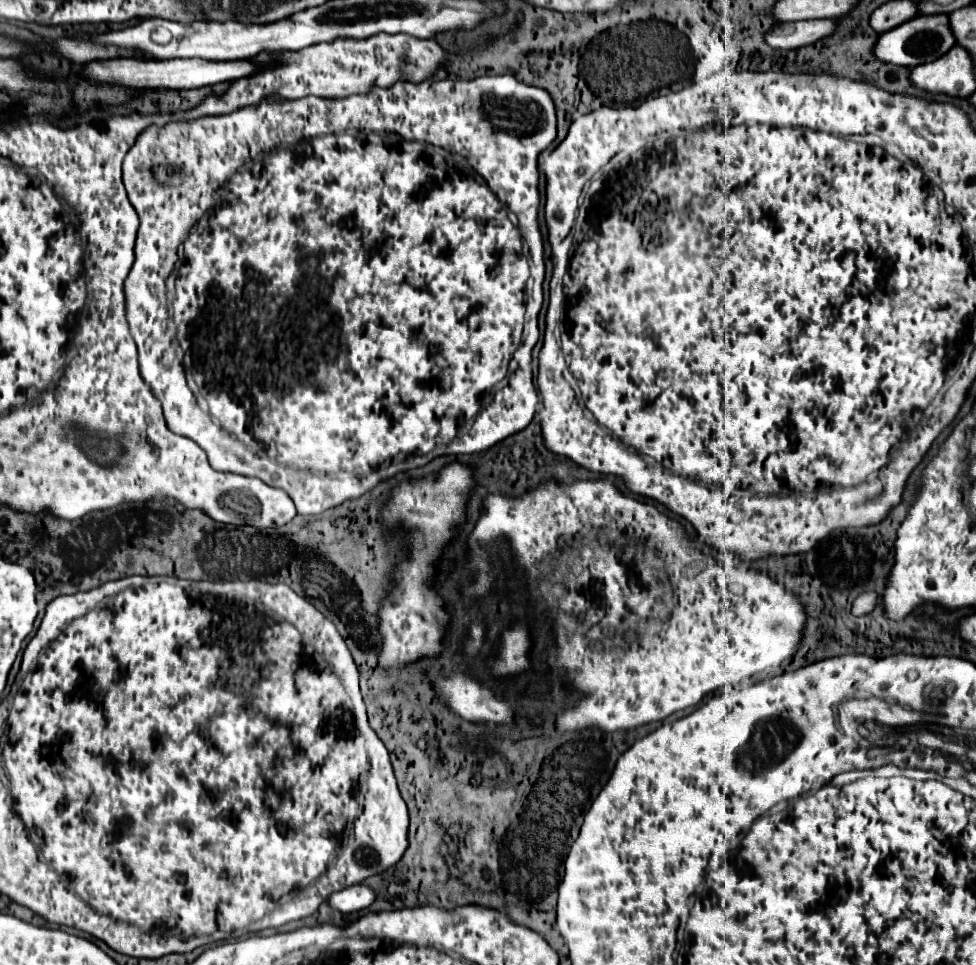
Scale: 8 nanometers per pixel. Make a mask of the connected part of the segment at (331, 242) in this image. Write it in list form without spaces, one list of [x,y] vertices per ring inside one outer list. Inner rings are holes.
[[[504,74],[504,76],[484,76],[484,78],[474,78],[474,80],[440,80],[440,82],[436,82],[436,80],[424,80],[424,82],[420,82],[420,84],[410,84],[410,82],[398,82],[398,84],[394,84],[394,86],[392,86],[392,88],[372,88],[372,92],[370,92],[370,94],[362,94],[362,96],[348,96],[348,98],[338,98],[338,100],[328,100],[328,98],[316,98],[316,96],[308,96],[308,98],[300,98],[300,100],[282,100],[282,102],[274,102],[274,100],[262,100],[262,104],[260,104],[260,106],[256,106],[256,108],[254,108],[254,106],[250,106],[250,108],[242,108],[242,110],[236,110],[236,112],[232,112],[232,114],[226,114],[226,116],[206,116],[206,118],[200,118],[200,120],[192,120],[192,122],[170,122],[170,124],[166,124],[166,126],[164,126],[164,128],[158,128],[158,126],[150,126],[150,128],[148,128],[148,130],[144,130],[144,132],[142,132],[142,134],[140,134],[140,136],[138,136],[138,140],[136,140],[136,144],[134,144],[134,146],[132,146],[132,148],[130,148],[130,152],[128,152],[128,154],[126,154],[126,158],[124,158],[124,166],[122,166],[122,172],[124,172],[124,186],[126,186],[126,192],[128,192],[128,200],[130,200],[130,204],[132,204],[132,206],[134,206],[134,210],[136,210],[136,212],[138,212],[138,218],[140,218],[140,228],[138,228],[138,238],[136,238],[136,246],[134,246],[134,254],[136,254],[136,260],[134,260],[134,266],[132,266],[132,270],[130,270],[130,274],[128,274],[128,276],[126,276],[126,280],[124,280],[124,296],[126,296],[126,316],[128,316],[128,324],[130,324],[130,332],[132,332],[132,336],[134,336],[134,342],[136,342],[136,346],[138,346],[138,356],[140,356],[140,372],[142,372],[142,376],[144,376],[144,380],[146,380],[146,382],[148,382],[148,384],[150,384],[150,388],[152,388],[152,392],[154,392],[154,396],[156,396],[156,398],[158,398],[158,400],[160,400],[160,402],[162,402],[162,408],[164,408],[164,418],[166,418],[166,422],[168,422],[168,428],[170,428],[170,430],[172,430],[172,432],[176,432],[176,434],[180,434],[180,436],[186,436],[186,438],[190,438],[190,440],[194,440],[194,442],[196,442],[196,444],[198,444],[198,446],[200,446],[200,448],[204,448],[204,452],[206,452],[206,454],[208,454],[208,460],[210,460],[210,466],[212,466],[212,468],[214,468],[214,470],[222,470],[222,472],[234,472],[234,474],[244,474],[244,476],[256,476],[256,478],[260,478],[260,480],[262,480],[262,482],[266,482],[266,484],[268,484],[268,486],[274,486],[274,488],[282,488],[282,490],[284,490],[284,492],[286,492],[286,494],[288,494],[288,496],[290,496],[290,498],[292,498],[292,500],[294,500],[294,504],[296,504],[296,510],[298,510],[298,514],[320,514],[320,512],[324,512],[324,510],[328,510],[328,508],[334,508],[334,506],[338,506],[338,504],[342,504],[342,502],[344,502],[344,500],[350,500],[350,498],[358,498],[358,496],[362,496],[362,494],[366,494],[366,492],[370,492],[370,490],[372,490],[372,488],[374,488],[374,486],[376,486],[376,484],[378,484],[378,482],[380,482],[380,480],[384,480],[384,478],[392,478],[392,476],[394,476],[394,474],[396,474],[396,472],[404,472],[404,470],[410,470],[410,468],[418,468],[418,466],[424,466],[424,464],[426,464],[426,462],[430,462],[430,460],[432,460],[432,458],[422,458],[422,456],[426,456],[426,454],[428,454],[428,452],[432,452],[432,450],[434,450],[434,448],[436,448],[436,446],[438,446],[438,444],[444,444],[444,440],[442,440],[442,432],[440,432],[440,430],[442,430],[442,426],[440,426],[440,420],[442,420],[442,418],[452,418],[452,420],[456,420],[456,422],[462,422],[462,420],[470,420],[470,418],[474,418],[474,424],[472,424],[472,428],[470,428],[470,430],[468,430],[468,432],[466,432],[466,434],[462,434],[462,436],[458,436],[458,438],[454,438],[454,440],[452,440],[452,442],[448,442],[448,444],[450,444],[450,454],[472,454],[472,452],[480,452],[480,450],[486,450],[486,448],[490,448],[490,446],[494,446],[494,444],[496,444],[496,442],[500,442],[500,440],[504,440],[504,438],[508,438],[508,436],[512,436],[512,434],[516,434],[516,432],[520,432],[520,430],[524,430],[524,428],[526,428],[526,426],[528,426],[528,424],[530,424],[530,422],[532,422],[532,418],[534,418],[534,412],[536,412],[536,404],[538,404],[538,392],[536,392],[536,388],[535,388],[535,386],[534,386],[534,384],[533,384],[533,377],[532,377],[532,366],[531,366],[531,361],[532,361],[532,353],[531,353],[531,352],[532,352],[532,350],[533,350],[533,348],[534,348],[534,346],[535,346],[535,345],[536,345],[536,343],[537,343],[537,342],[538,342],[538,340],[539,340],[539,337],[540,337],[540,331],[539,331],[539,327],[538,327],[538,315],[539,315],[539,312],[540,312],[540,310],[541,310],[541,308],[542,308],[542,304],[543,304],[543,290],[542,290],[542,283],[543,283],[543,280],[544,280],[544,276],[545,276],[545,263],[544,263],[544,258],[542,258],[542,256],[544,256],[544,242],[542,242],[542,234],[540,234],[540,228],[538,228],[538,220],[536,220],[536,218],[538,218],[538,204],[540,204],[540,194],[538,194],[538,166],[536,166],[536,160],[538,160],[538,154],[540,154],[540,152],[542,152],[542,150],[544,150],[544,148],[546,148],[546,146],[548,146],[548,144],[550,144],[550,142],[552,142],[552,140],[554,140],[554,138],[556,138],[556,106],[554,106],[554,100],[552,100],[552,96],[550,96],[550,94],[548,94],[548,92],[546,92],[546,90],[542,90],[542,88],[536,88],[536,86],[528,86],[528,84],[522,84],[522,82],[518,82],[518,80],[516,80],[516,78],[514,78],[514,76],[510,76],[510,74]],[[388,134],[396,134],[396,136],[400,136],[400,138],[402,138],[402,140],[410,140],[410,146],[412,146],[412,152],[408,152],[408,154],[406,154],[406,152],[402,152],[402,146],[408,146],[408,144],[406,144],[406,142],[402,142],[402,140],[400,140],[400,138],[396,138],[396,140],[394,140],[394,144],[390,144],[390,142],[388,142],[388,140],[386,140],[386,138],[388,138]],[[154,166],[166,166],[166,168],[170,168],[170,170],[174,170],[174,172],[180,172],[180,174],[182,174],[182,184],[180,184],[180,176],[170,176],[170,174],[168,174],[168,172],[166,172],[166,170],[158,170],[158,172],[156,172],[156,178],[158,178],[158,180],[162,180],[162,182],[170,182],[170,184],[162,184],[162,182],[158,182],[158,180],[156,180],[156,178],[154,178],[154,172],[152,172],[152,168],[154,168]],[[508,210],[510,210],[510,212],[514,212],[514,214],[516,214],[516,218],[518,218],[518,228],[516,228],[516,226],[514,226],[514,224],[512,224],[512,222],[510,222],[510,220],[508,220]],[[522,240],[524,240],[524,242],[526,242],[526,246],[528,246],[528,252],[530,252],[530,270],[528,270],[528,258],[526,258],[526,254],[524,254],[524,252],[522,252]],[[178,258],[179,258],[179,261],[180,261],[180,260],[181,260],[181,261],[182,261],[182,264],[180,264],[180,268],[178,268],[178,278],[176,278],[176,277],[177,277],[177,274],[173,274],[173,273],[172,273],[172,270],[174,270],[174,264],[176,264],[176,260],[178,260]],[[530,276],[531,276],[531,278],[532,278],[532,280],[533,280],[533,281],[534,281],[534,286],[533,286],[533,289],[532,289],[532,295],[531,295],[531,297],[530,297],[530,299],[528,299],[528,300],[527,300],[527,303],[526,303],[526,294],[524,294],[524,286],[526,286],[526,280],[528,280],[528,278],[530,278]],[[166,294],[168,294],[168,301],[169,301],[169,302],[170,302],[170,303],[172,303],[172,301],[173,301],[173,300],[174,300],[174,304],[172,304],[172,308],[174,308],[174,314],[172,314],[172,320],[170,320],[170,319],[171,319],[171,318],[170,318],[170,315],[169,315],[169,311],[168,311],[168,306],[166,306]],[[238,332],[240,332],[240,374],[238,374],[238,358],[236,358],[236,352],[238,352]],[[184,356],[190,356],[190,358],[192,358],[192,365],[190,365],[190,366],[187,366],[187,378],[186,378],[186,368],[184,368]],[[508,362],[509,362],[509,370],[515,370],[515,371],[514,371],[514,372],[513,372],[513,373],[512,373],[512,374],[510,374],[510,376],[508,376],[508,384],[506,384],[506,386],[502,386],[502,388],[498,388],[498,390],[494,390],[494,386],[496,386],[496,384],[498,384],[498,382],[502,382],[502,380],[504,380],[504,378],[506,378],[506,374],[508,374]],[[492,390],[494,390],[494,394],[492,394],[492,398],[490,398],[490,404],[488,404],[488,406],[486,406],[486,402],[484,402],[484,400],[486,400],[486,394],[490,394],[490,392],[492,392]]]

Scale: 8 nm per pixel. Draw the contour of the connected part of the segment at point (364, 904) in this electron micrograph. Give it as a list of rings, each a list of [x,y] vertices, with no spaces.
[[[356,884],[356,886],[348,886],[340,892],[334,892],[330,896],[330,906],[340,910],[342,914],[350,914],[350,912],[358,912],[362,908],[368,908],[374,902],[376,892],[366,886],[366,884]]]

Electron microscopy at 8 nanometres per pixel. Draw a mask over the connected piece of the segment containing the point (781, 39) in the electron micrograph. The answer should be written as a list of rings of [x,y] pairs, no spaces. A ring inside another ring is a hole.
[[[820,18],[820,20],[800,20],[800,22],[782,22],[774,26],[766,34],[766,42],[772,48],[794,50],[800,46],[808,46],[832,32],[836,28],[836,20]]]

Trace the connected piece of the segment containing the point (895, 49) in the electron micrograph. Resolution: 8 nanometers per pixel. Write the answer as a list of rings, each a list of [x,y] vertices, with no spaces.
[[[918,14],[916,18],[900,24],[898,28],[880,34],[880,38],[874,46],[874,54],[876,54],[876,58],[880,58],[884,62],[914,68],[914,66],[938,60],[954,44],[956,44],[956,38],[952,38],[952,28],[948,24],[948,14],[940,14],[940,16],[920,16]]]

